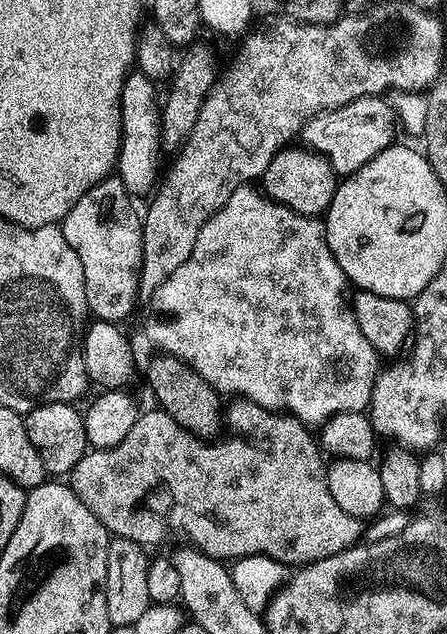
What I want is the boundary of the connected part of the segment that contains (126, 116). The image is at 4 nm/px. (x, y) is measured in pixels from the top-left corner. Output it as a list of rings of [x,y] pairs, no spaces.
[[[132,72],[128,74],[125,84],[121,88],[121,144],[119,145],[119,161],[117,163],[117,176],[123,181],[123,186],[127,189],[127,193],[132,196],[138,196],[138,194],[150,195],[152,191],[156,189],[157,183],[161,178],[161,166],[159,170],[159,153],[165,150],[163,144],[163,111],[161,109],[161,94],[158,94],[156,83],[150,82],[147,77],[138,72]]]

